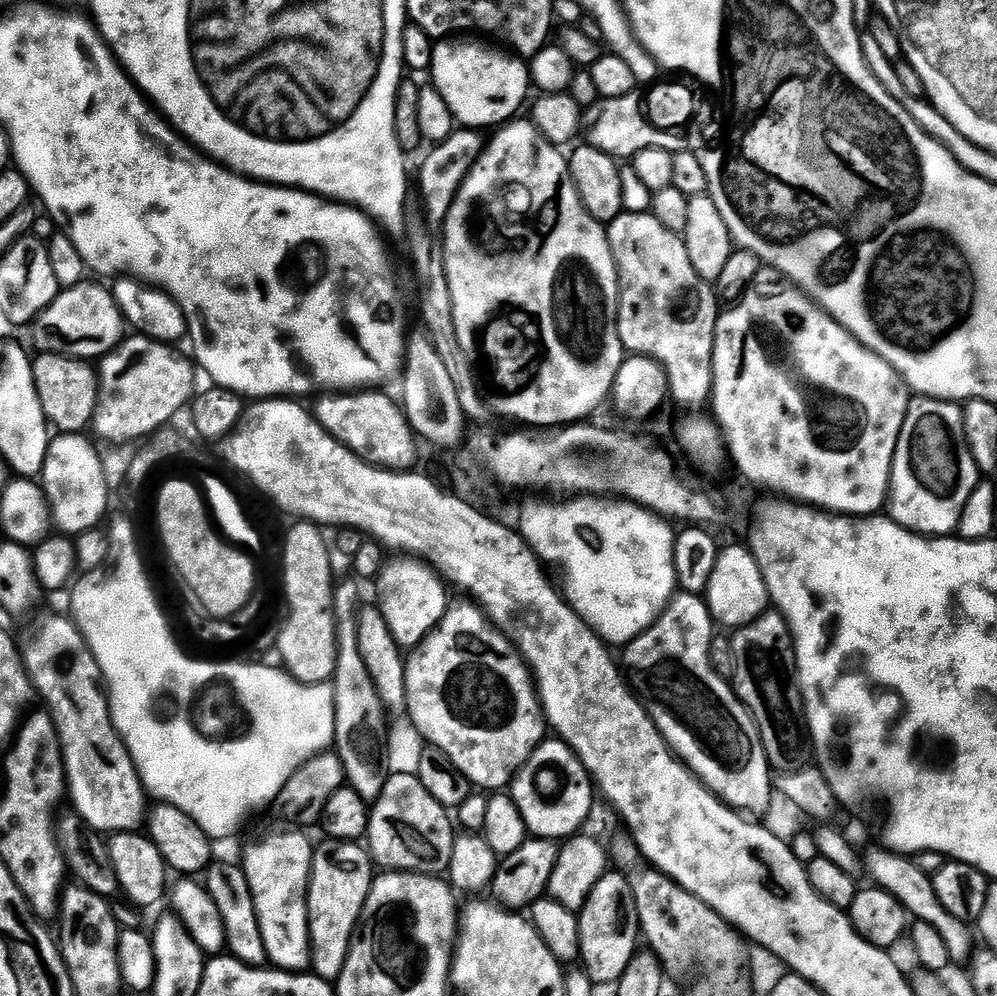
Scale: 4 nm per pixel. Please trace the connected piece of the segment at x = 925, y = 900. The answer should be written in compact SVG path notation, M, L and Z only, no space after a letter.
M877 846L877 848L870 849L868 853L866 851L863 853L862 864L866 872L872 875L871 883L893 895L909 917L934 926L934 930L938 930L938 934L942 934L942 942L946 942L946 950L950 950L953 961L969 959L974 948L974 943L972 944L973 929L958 918L954 918L954 914L950 914L946 910L946 906L942 906L942 902L938 902L938 894L934 894L932 877L927 876L922 870L918 870L915 859L904 854L890 852L883 846Z

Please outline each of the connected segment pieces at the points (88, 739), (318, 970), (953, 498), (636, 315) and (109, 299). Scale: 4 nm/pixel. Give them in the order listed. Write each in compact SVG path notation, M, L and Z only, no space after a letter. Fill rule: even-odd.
M52 616L41 626L28 649L23 649L24 666L56 724L64 753L66 788L80 811L79 819L101 834L135 832L146 820L144 784L112 721L98 662L80 629L64 616Z
M329 839L312 853L312 877L308 880L308 933L312 943L311 971L323 980L339 980L348 951L358 931L366 898L372 889L374 861L359 843Z
M933 396L909 399L906 422L902 422L902 434L898 434L898 446L892 463L892 482L886 501L891 519L922 536L951 537L962 518L962 506L966 506L970 494L974 494L981 480L981 470L974 462L974 454L970 454L970 446L966 442L961 405L951 400L936 400Z
M623 211L618 218L611 220L611 222L607 225L607 230L610 250L614 254L614 262L616 263L618 278L620 279L618 334L624 343L625 353L635 354L638 356L648 356L651 360L656 360L663 369L663 373L668 376L668 391L673 401L676 399L680 404L707 405L712 394L712 355L714 354L714 338L716 337L716 320L722 311L713 285L701 280L700 275L694 270L694 262L690 262L690 254L686 254L686 246L684 245L683 235L679 232L666 230L666 226L662 226L662 222L658 222L658 218L652 215L651 211Z
M91 282L61 290L34 323L38 325L38 330L30 330L30 340L36 343L37 353L53 352L85 362L96 362L107 356L126 336L126 321L111 291Z

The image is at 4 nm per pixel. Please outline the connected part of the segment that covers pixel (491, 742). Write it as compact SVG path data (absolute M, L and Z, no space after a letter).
M472 602L467 603L453 603L448 611L444 613L440 623L433 628L432 633L420 645L407 653L404 665L404 673L406 674L406 713L408 712L406 716L413 727L423 736L423 739L431 747L442 750L442 754L446 754L450 758L450 762L454 762L454 766L458 766L458 770L462 770L462 774L466 774L466 778L473 786L480 790L488 790L484 788L504 790L511 785L516 773L520 771L520 767L532 757L532 751L545 739L546 721L544 719L544 709L540 706L538 689L528 665L524 663L524 657L517 652L515 646L512 645L512 641L484 615L483 608Z

